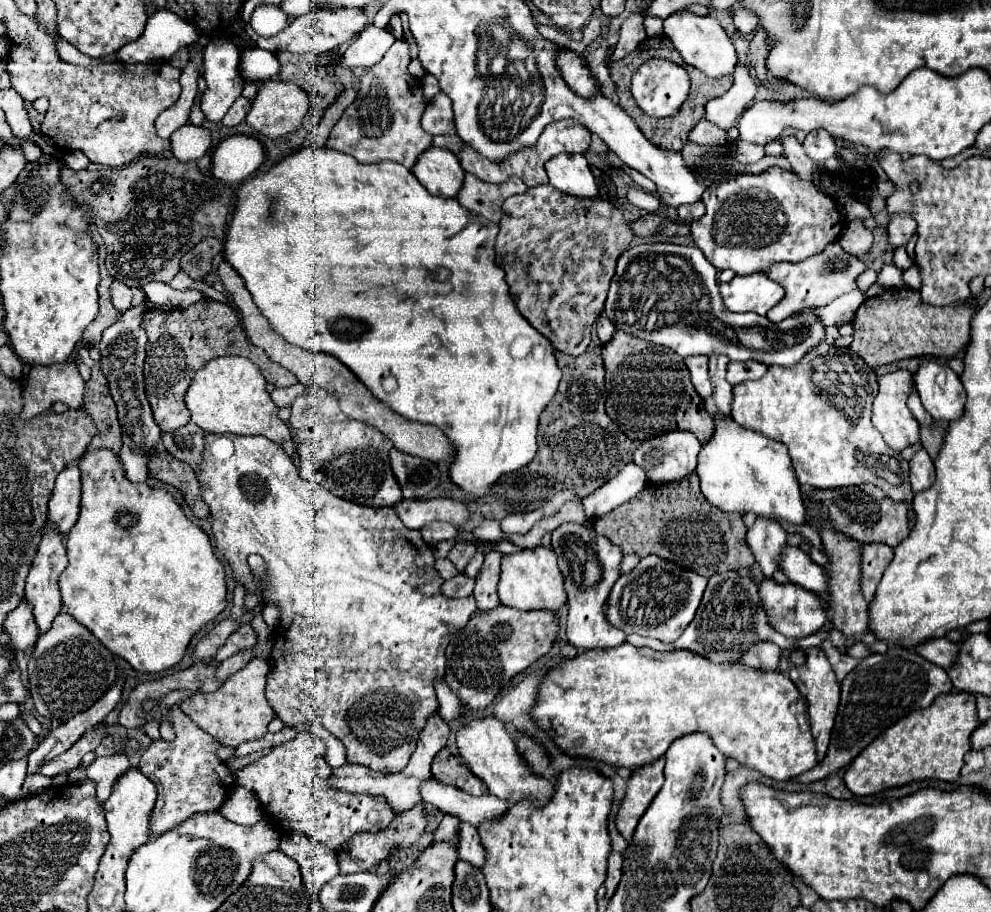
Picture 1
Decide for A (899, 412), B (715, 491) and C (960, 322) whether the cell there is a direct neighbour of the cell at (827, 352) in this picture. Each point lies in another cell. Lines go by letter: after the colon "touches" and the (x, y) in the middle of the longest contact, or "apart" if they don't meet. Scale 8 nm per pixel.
A: touches (874, 425)
B: touches (774, 440)
C: touches (862, 358)

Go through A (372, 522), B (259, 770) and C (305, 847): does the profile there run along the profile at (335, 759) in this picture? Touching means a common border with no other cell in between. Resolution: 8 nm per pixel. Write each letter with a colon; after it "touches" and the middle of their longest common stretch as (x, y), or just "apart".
A: touches (334, 736)
B: touches (323, 749)
C: apart

